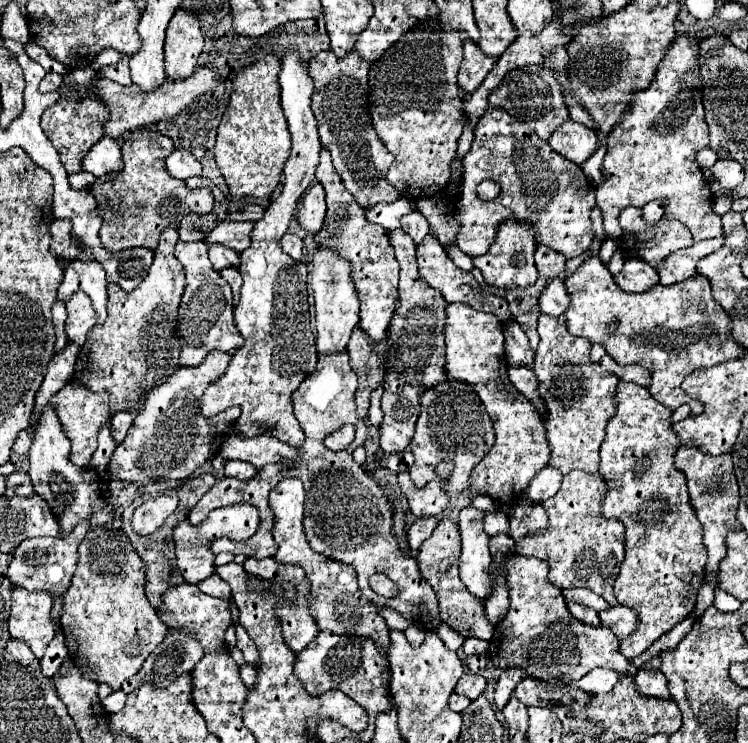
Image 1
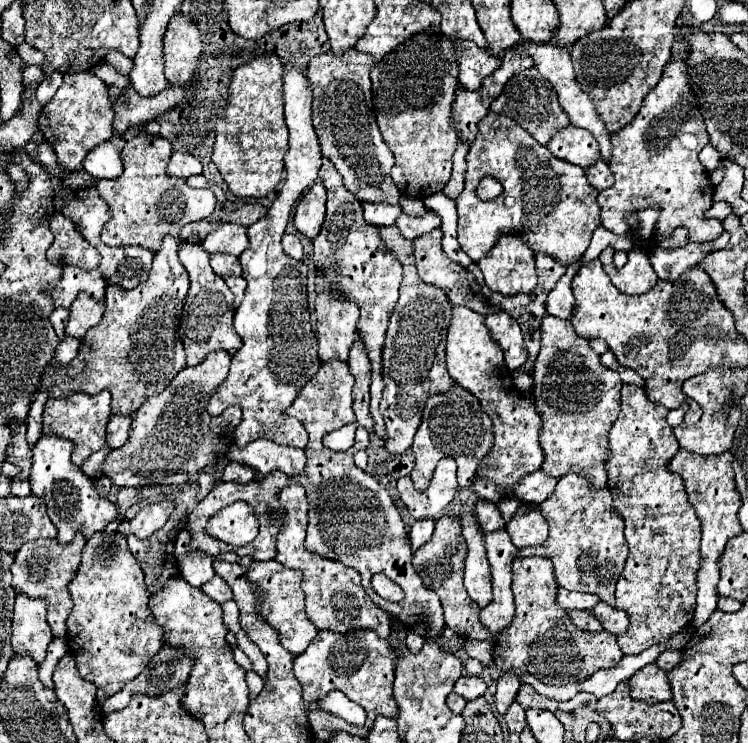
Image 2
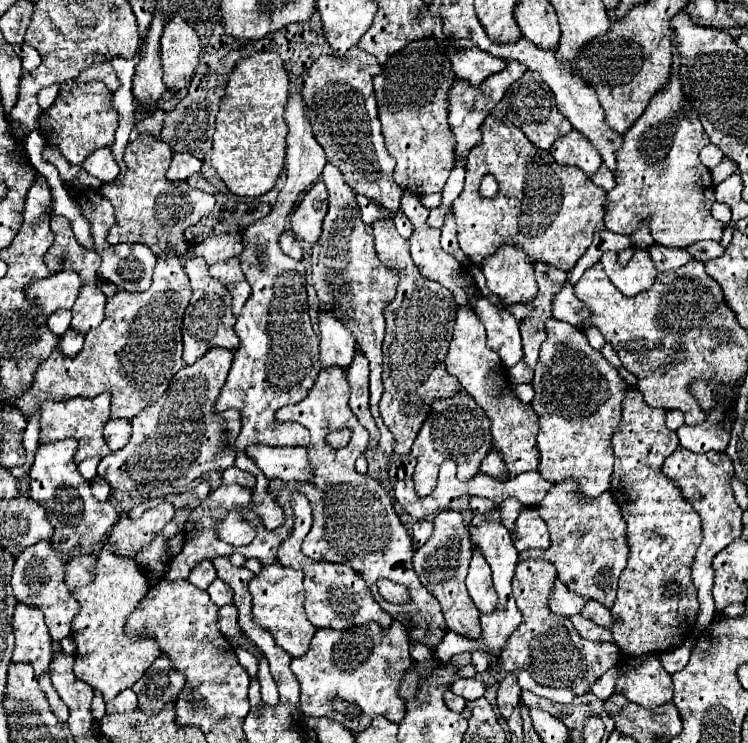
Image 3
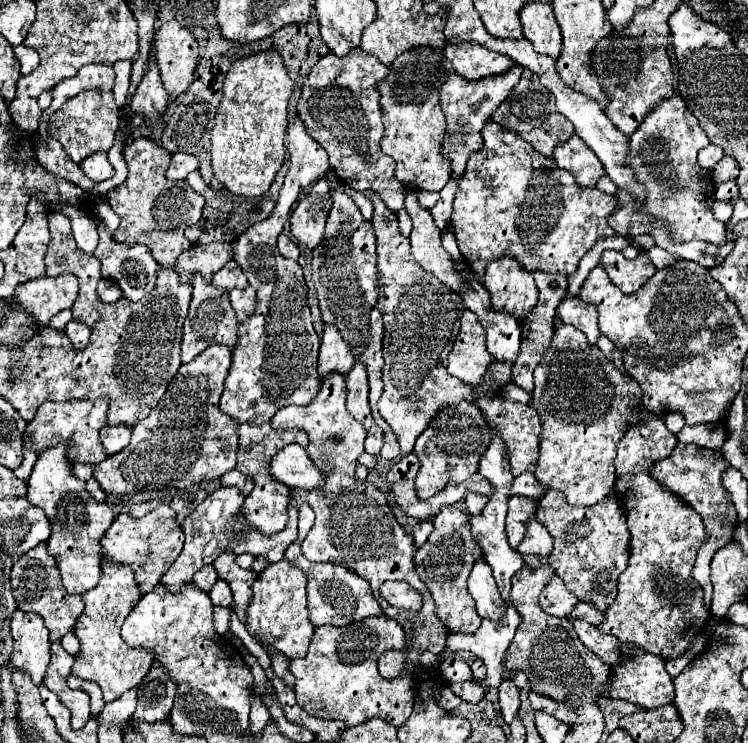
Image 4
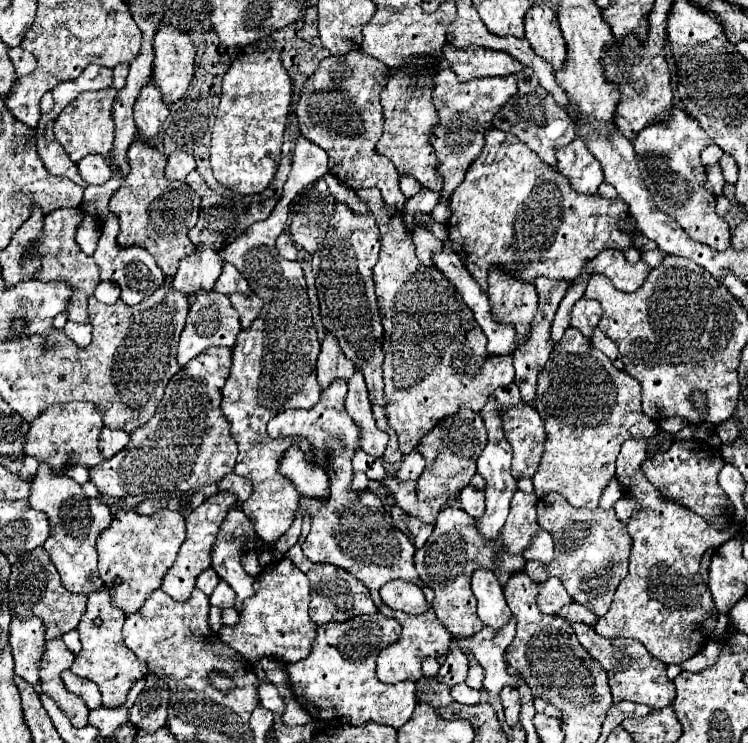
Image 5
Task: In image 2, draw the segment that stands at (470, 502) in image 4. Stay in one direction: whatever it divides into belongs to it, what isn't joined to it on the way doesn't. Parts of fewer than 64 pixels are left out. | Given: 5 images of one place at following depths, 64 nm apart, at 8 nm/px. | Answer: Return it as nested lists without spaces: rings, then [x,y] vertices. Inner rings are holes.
[[[478,500],[476,502],[476,518],[478,518],[478,524],[482,526],[482,530],[486,532],[492,532],[492,530],[500,530],[504,528],[504,520],[496,508],[494,502],[488,502],[488,500]]]

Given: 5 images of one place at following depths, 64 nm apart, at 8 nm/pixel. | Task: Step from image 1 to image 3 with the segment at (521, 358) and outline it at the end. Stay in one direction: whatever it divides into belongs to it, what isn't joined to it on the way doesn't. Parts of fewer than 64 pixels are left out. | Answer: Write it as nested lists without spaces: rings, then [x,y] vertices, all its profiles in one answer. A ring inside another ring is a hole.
[[[484,294],[472,296],[470,306],[476,310],[476,316],[480,316],[480,322],[488,332],[488,346],[498,352],[502,364],[512,368],[516,362],[520,362],[522,344],[516,318],[508,310],[494,306]]]

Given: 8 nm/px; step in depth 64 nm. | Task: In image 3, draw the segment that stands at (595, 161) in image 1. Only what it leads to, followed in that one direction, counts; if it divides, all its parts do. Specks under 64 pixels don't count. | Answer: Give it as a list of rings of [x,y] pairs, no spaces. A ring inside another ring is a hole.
[[[600,168],[600,174],[592,178],[592,182],[604,190],[612,190],[616,186],[616,180],[614,180],[614,174],[608,170],[608,168]]]

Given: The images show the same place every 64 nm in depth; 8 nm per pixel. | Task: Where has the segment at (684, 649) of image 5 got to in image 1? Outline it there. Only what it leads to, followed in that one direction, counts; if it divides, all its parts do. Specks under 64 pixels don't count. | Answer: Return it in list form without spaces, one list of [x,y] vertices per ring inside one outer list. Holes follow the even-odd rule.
[[[620,382],[616,392],[616,416],[608,422],[606,438],[600,448],[600,472],[608,486],[602,502],[602,516],[616,518],[626,526],[626,558],[614,584],[614,596],[618,604],[632,608],[640,620],[636,632],[620,640],[620,652],[626,658],[640,656],[662,634],[670,632],[678,622],[694,612],[696,594],[702,586],[702,574],[708,558],[702,544],[702,524],[698,522],[688,498],[686,478],[674,468],[674,454],[680,448],[680,440],[672,430],[670,416],[672,410],[660,406],[650,396],[648,388],[632,382]]]

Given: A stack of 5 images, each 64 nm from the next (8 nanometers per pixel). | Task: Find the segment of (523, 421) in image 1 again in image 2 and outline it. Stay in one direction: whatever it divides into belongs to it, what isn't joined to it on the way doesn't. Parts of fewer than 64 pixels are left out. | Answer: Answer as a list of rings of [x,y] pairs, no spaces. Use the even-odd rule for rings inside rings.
[[[454,306],[452,324],[448,328],[448,342],[446,342],[446,366],[450,376],[456,380],[456,384],[460,384],[470,394],[474,394],[482,404],[482,410],[494,422],[492,426],[494,446],[490,454],[482,460],[476,476],[490,478],[498,486],[502,486],[504,492],[510,492],[516,480],[538,470],[544,462],[544,452],[538,442],[542,420],[532,400],[524,398],[522,392],[512,384],[512,372],[504,364],[500,346],[490,338],[482,314],[472,312],[470,308],[464,306]]]

